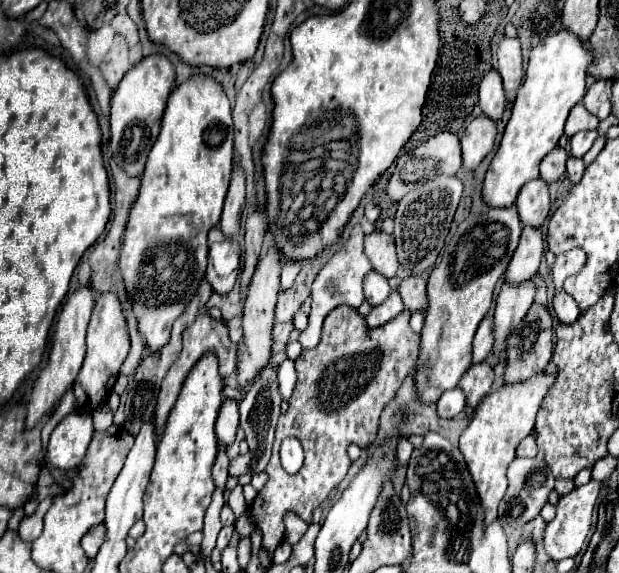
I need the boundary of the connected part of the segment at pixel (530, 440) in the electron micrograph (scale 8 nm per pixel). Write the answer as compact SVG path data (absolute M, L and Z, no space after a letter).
M528 435L526 439L522 439L516 449L516 457L536 457L536 453L538 453L538 447L536 447L534 435Z

